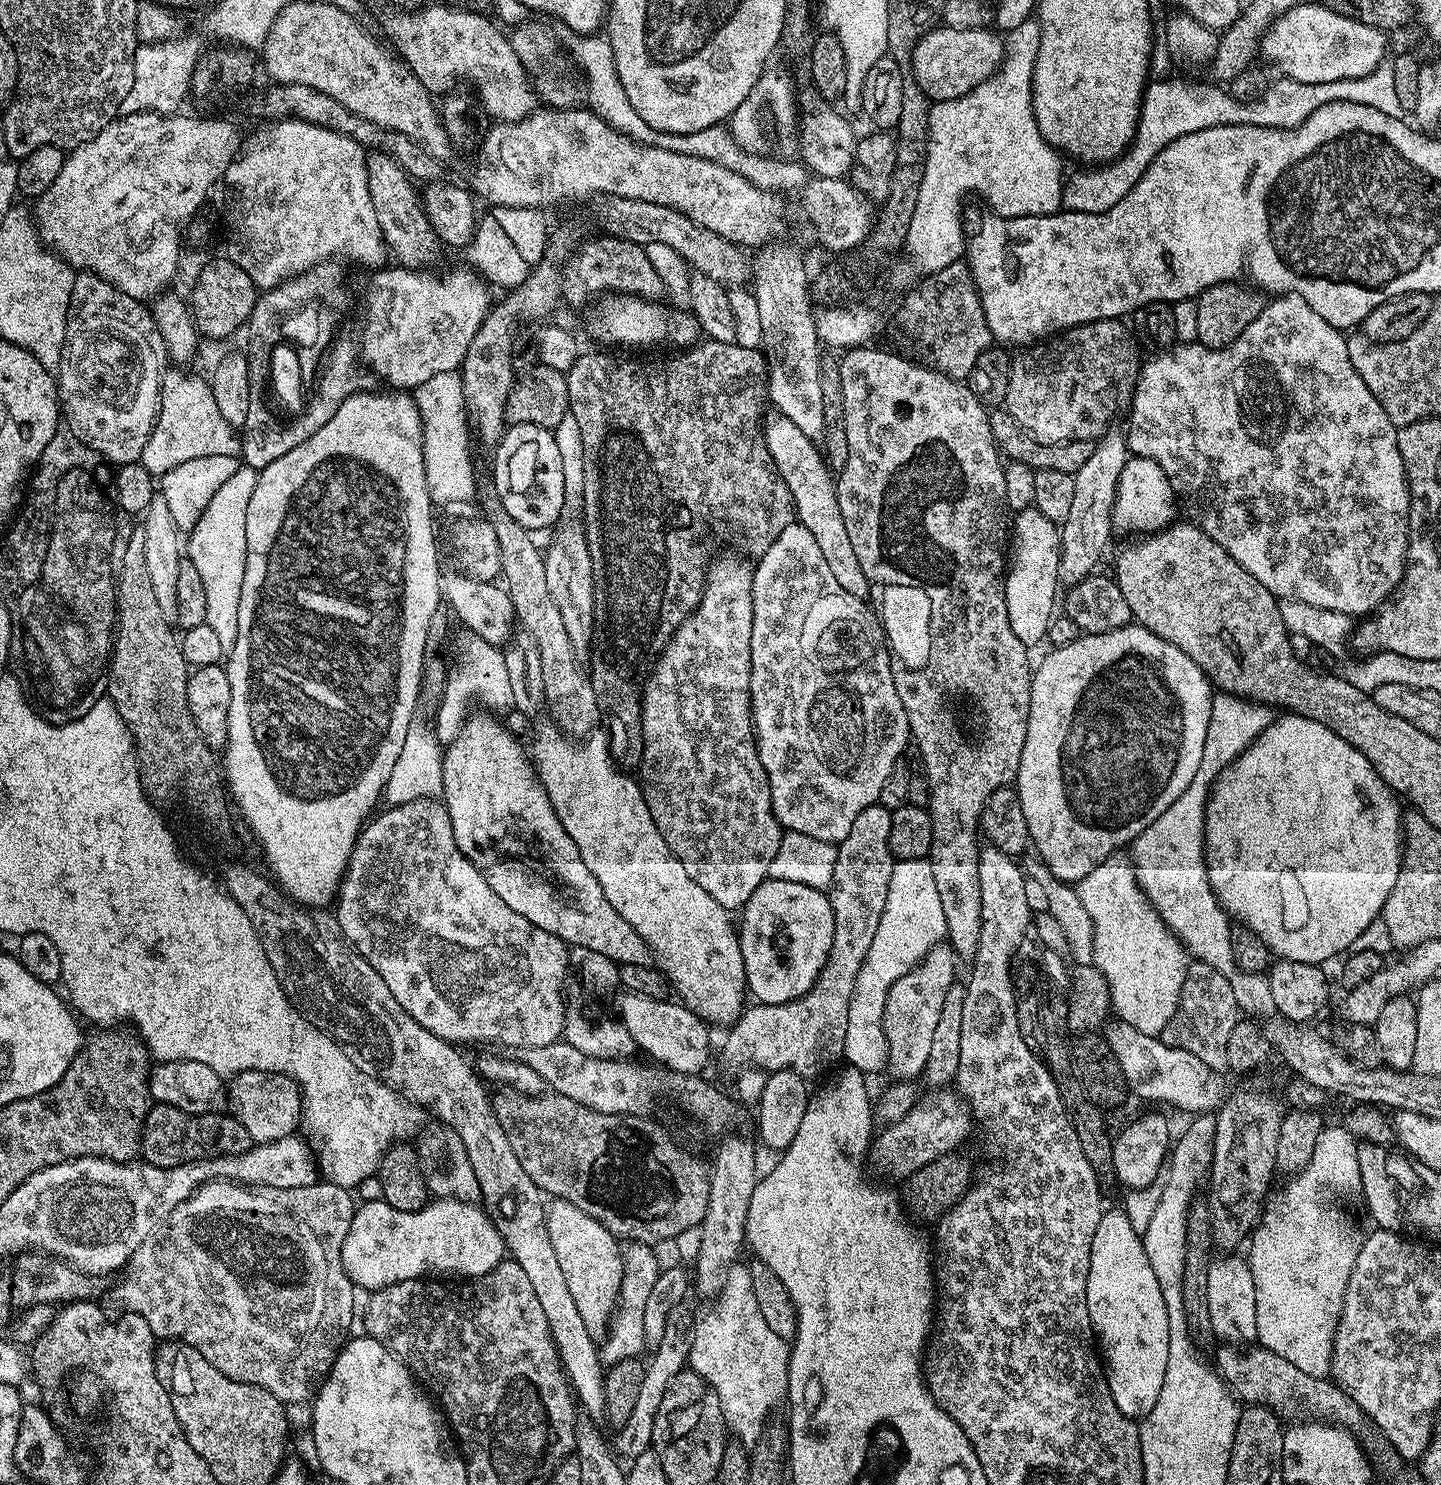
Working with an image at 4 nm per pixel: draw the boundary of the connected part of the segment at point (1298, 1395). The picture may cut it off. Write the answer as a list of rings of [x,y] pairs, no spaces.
[[[1236,1346],[1220,1347],[1215,1349],[1214,1367],[1220,1379],[1245,1405],[1260,1404],[1284,1422],[1344,1422],[1340,1420],[1365,1419],[1358,1402],[1354,1402],[1354,1398],[1347,1396],[1331,1379],[1306,1374],[1298,1370],[1298,1366],[1286,1362],[1286,1358],[1278,1358],[1278,1354],[1259,1346],[1252,1346],[1247,1350]]]

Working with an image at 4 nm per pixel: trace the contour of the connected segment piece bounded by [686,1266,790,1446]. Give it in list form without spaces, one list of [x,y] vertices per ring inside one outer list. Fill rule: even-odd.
[[[747,1267],[727,1269],[716,1294],[716,1301],[696,1324],[692,1345],[686,1348],[686,1364],[718,1394],[731,1433],[733,1430],[745,1445],[752,1446],[764,1435],[772,1407],[787,1393],[790,1348],[762,1318]]]

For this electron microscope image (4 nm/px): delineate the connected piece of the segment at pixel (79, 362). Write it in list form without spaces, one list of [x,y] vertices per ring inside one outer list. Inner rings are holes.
[[[81,271],[70,294],[64,348],[58,357],[58,391],[63,423],[82,443],[116,466],[139,461],[156,424],[156,415],[160,413],[160,377],[166,371],[162,355],[164,339],[156,330],[156,320],[151,311],[144,307],[141,301],[107,284],[96,273]]]

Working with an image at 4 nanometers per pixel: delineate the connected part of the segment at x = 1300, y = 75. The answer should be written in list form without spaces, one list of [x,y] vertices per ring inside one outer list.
[[[1298,2],[1268,27],[1262,39],[1262,56],[1280,71],[1277,73],[1289,80],[1326,83],[1358,79],[1385,63],[1384,51],[1388,44],[1384,40],[1387,40],[1385,33],[1379,32],[1374,26],[1346,18],[1322,2]]]

